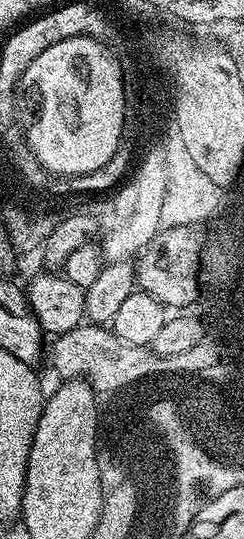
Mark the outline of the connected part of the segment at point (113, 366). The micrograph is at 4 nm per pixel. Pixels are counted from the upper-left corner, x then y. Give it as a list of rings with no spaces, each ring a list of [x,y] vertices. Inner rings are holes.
[[[81,323],[71,332],[56,335],[51,348],[51,360],[54,368],[60,375],[62,381],[69,381],[81,377],[89,381],[92,390],[106,399],[111,390],[124,392],[125,383],[132,384],[135,375],[139,372],[146,373],[150,367],[156,364],[156,359],[151,355],[152,345],[127,346],[118,334],[104,326],[97,326],[93,323]]]

